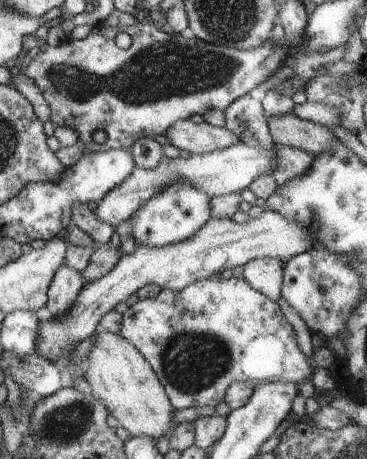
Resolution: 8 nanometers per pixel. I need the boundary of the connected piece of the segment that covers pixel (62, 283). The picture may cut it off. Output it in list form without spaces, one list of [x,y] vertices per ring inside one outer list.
[[[62,264],[47,289],[47,304],[38,311],[41,320],[65,314],[73,305],[85,284],[81,272]]]

